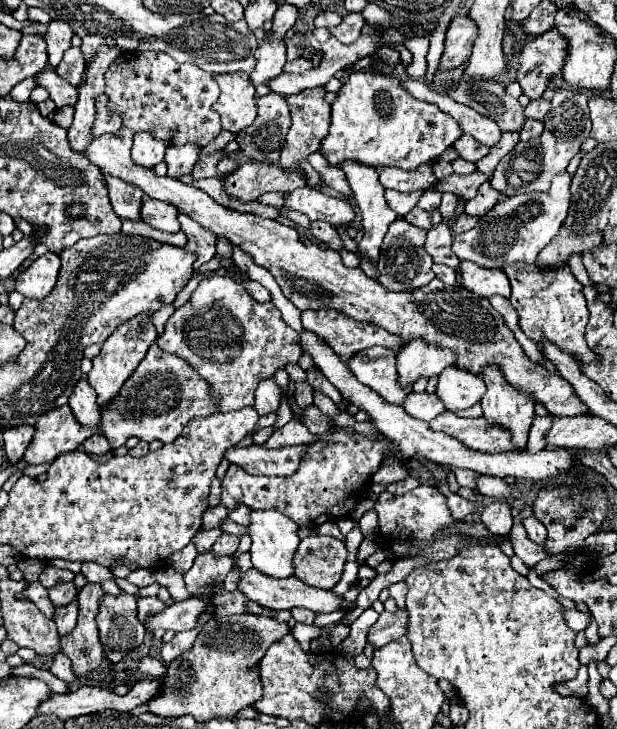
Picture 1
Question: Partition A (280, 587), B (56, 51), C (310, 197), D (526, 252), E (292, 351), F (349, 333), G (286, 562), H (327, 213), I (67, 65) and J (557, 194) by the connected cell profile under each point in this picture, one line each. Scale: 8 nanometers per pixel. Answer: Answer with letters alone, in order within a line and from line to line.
A
B
C H
D J
E
F
G
I

